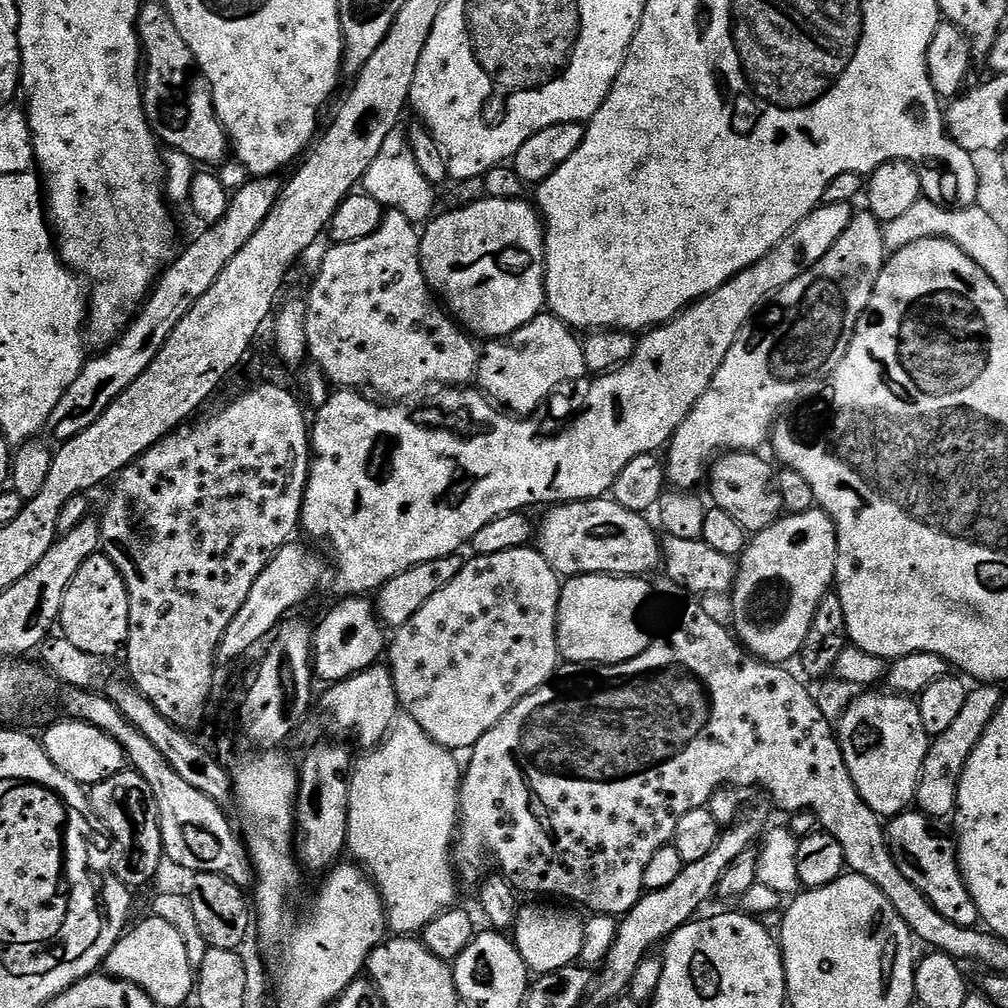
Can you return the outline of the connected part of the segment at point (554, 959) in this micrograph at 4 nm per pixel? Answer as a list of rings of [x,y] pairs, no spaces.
[[[525,903],[516,916],[514,943],[533,973],[543,974],[571,968],[581,959],[585,917],[579,911],[567,912],[564,908],[551,908],[551,903]]]

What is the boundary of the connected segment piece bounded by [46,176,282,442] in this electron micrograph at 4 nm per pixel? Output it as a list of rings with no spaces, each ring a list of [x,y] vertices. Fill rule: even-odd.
[[[262,176],[249,179],[240,189],[231,193],[228,209],[225,216],[216,224],[205,227],[200,237],[177,258],[163,269],[162,275],[157,279],[150,295],[145,299],[142,307],[133,315],[127,328],[121,332],[113,344],[103,349],[101,356],[85,359],[84,369],[70,382],[66,394],[62,394],[62,402],[54,406],[46,428],[56,442],[63,442],[82,434],[86,426],[94,426],[98,418],[158,358],[158,350],[166,346],[166,338],[174,334],[174,326],[190,314],[194,302],[214,286],[218,274],[226,270],[226,262],[254,238],[254,230],[266,222],[272,207],[276,205],[276,198],[282,191],[282,184],[276,176]],[[172,264],[172,265],[171,265]]]

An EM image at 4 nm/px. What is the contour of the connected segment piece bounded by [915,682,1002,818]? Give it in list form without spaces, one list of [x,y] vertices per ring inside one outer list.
[[[980,682],[975,687],[969,691],[966,706],[962,706],[958,719],[929,743],[926,762],[922,766],[922,778],[918,782],[915,799],[919,811],[925,812],[928,816],[948,818],[955,813],[958,782],[962,778],[962,770],[966,766],[974,746],[978,746],[986,726],[990,726],[990,722],[1000,705],[1002,693],[996,689],[999,687],[995,683]]]

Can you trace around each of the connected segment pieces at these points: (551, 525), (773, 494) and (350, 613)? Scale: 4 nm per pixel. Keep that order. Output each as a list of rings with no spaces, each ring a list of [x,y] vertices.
[[[601,498],[599,500],[571,500],[568,504],[558,504],[547,509],[548,512],[534,532],[536,551],[550,562],[550,566],[562,578],[574,576],[630,576],[644,578],[662,564],[662,540],[648,525],[647,515],[626,510],[617,500]]]
[[[755,451],[725,452],[711,461],[706,472],[706,484],[712,487],[711,503],[726,510],[744,531],[755,534],[766,530],[782,515],[780,493],[774,487],[774,468]]]
[[[348,594],[340,599],[344,600],[321,618],[312,633],[314,676],[317,681],[325,680],[328,686],[371,668],[386,652],[385,629],[376,614],[375,603],[364,594]]]

